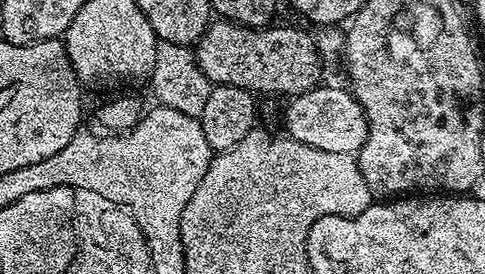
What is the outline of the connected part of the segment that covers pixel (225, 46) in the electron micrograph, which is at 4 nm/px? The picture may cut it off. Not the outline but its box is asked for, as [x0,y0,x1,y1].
[194,18,322,98]

